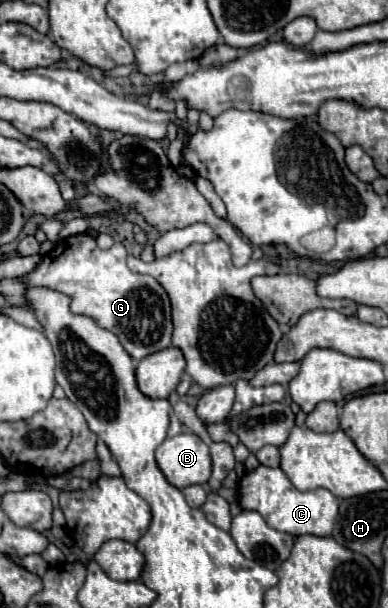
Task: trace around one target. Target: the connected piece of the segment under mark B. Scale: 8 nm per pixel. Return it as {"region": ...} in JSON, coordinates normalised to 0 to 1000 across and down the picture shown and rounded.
{"region":[[[466,712],[425,722],[405,735],[399,755],[425,788],[456,804],[528,798],[544,785],[539,735],[497,712]]]}

